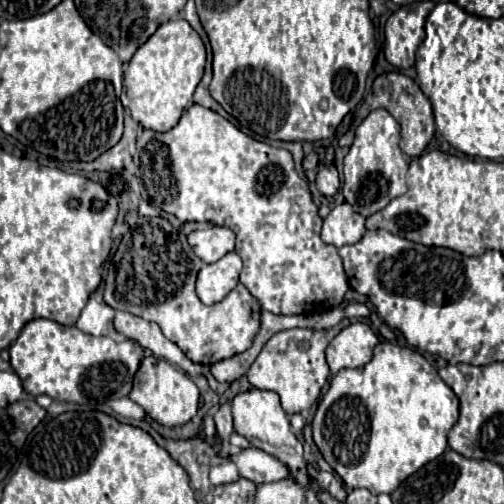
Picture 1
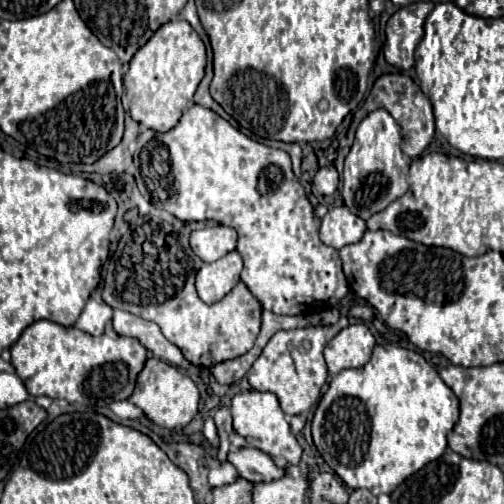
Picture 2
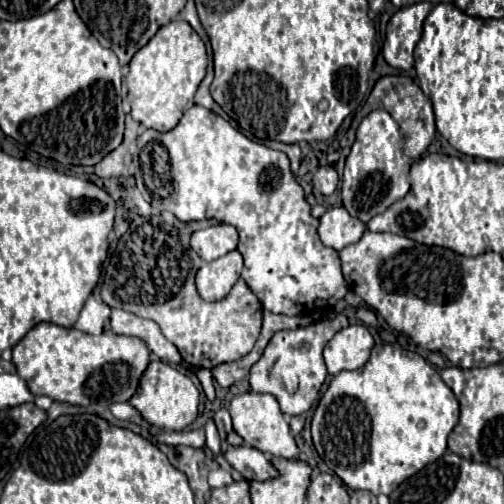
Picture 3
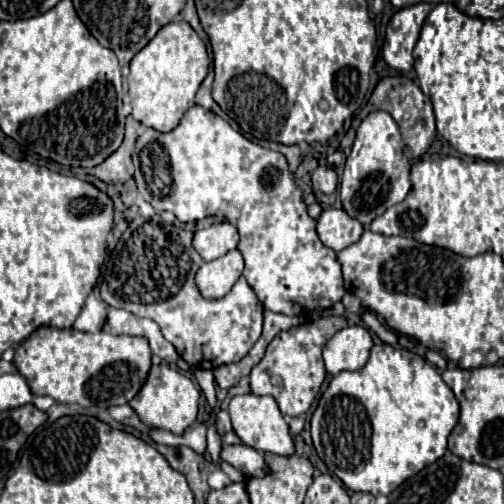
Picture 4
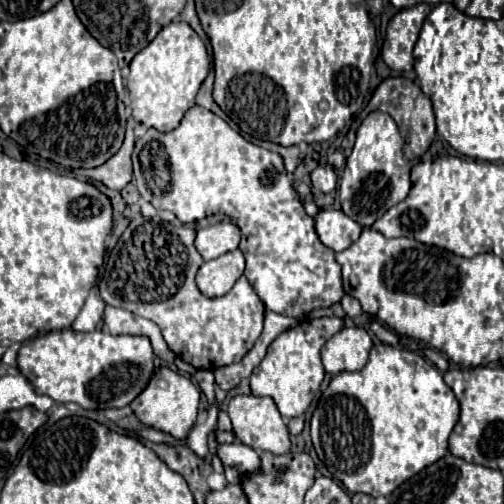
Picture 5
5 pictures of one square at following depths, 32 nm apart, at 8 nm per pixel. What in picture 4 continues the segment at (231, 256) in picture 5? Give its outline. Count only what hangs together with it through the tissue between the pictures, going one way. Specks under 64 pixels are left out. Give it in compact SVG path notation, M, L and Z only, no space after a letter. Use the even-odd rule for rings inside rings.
M230 250L222 258L206 262L196 272L196 286L200 294L208 300L222 298L230 292L234 282L244 270L244 260L238 250Z

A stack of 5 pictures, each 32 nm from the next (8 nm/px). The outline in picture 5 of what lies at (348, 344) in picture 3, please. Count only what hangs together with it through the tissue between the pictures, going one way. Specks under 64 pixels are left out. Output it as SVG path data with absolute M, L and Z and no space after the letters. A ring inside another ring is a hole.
M360 326L342 328L324 344L322 364L328 374L338 374L344 370L362 370L368 362L372 348L370 334Z

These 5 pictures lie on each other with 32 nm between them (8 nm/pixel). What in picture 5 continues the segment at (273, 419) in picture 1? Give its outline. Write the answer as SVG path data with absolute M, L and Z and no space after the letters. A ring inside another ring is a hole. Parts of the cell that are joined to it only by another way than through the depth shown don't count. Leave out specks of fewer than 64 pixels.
M234 396L228 404L228 416L234 426L234 434L246 446L258 452L272 452L272 454L288 454L290 452L290 434L288 426L282 420L276 404L272 398L258 398L258 396Z

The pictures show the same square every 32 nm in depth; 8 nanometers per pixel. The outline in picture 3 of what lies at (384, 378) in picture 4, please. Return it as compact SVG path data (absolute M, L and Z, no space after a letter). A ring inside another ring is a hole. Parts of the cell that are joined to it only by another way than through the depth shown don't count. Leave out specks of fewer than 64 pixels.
M392 344L374 346L370 360L358 370L336 374L322 394L312 418L312 440L326 466L334 470L350 490L368 490L374 496L392 494L408 476L438 460L446 450L446 438L458 422L458 400L442 382L440 372L420 354Z

